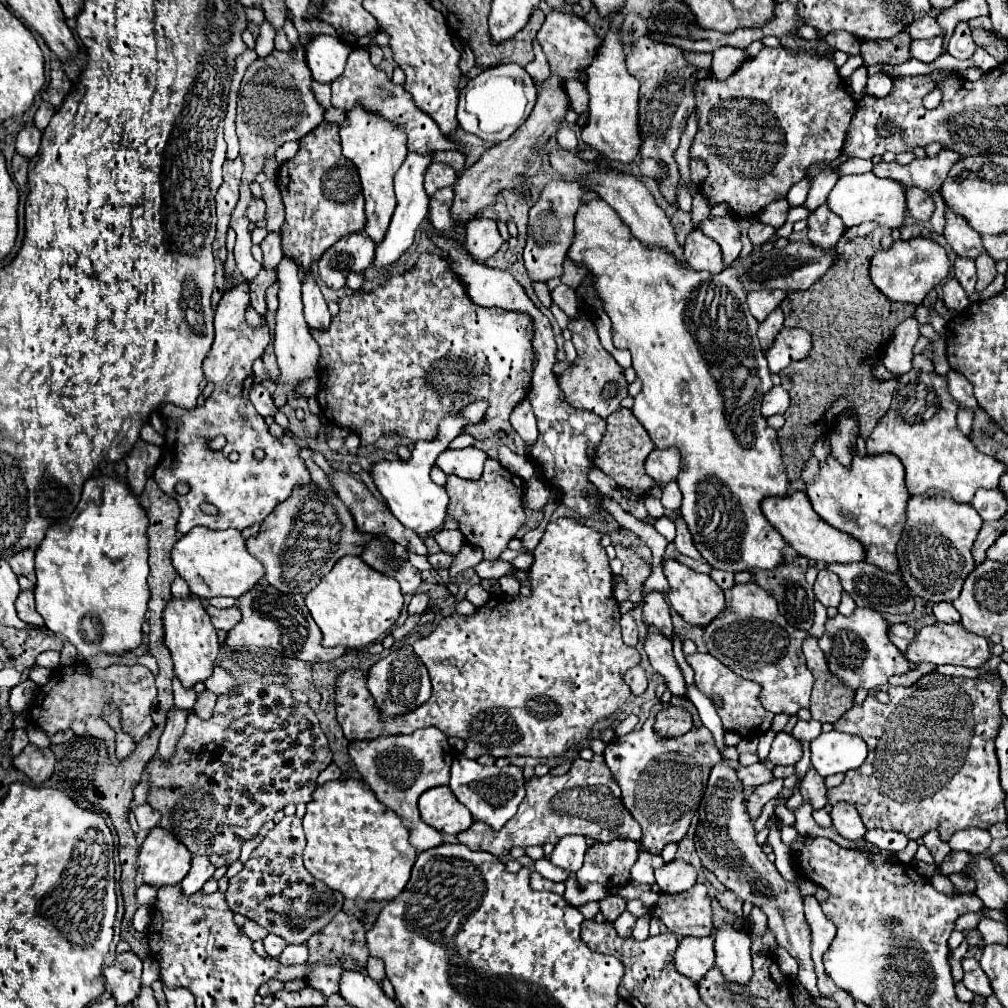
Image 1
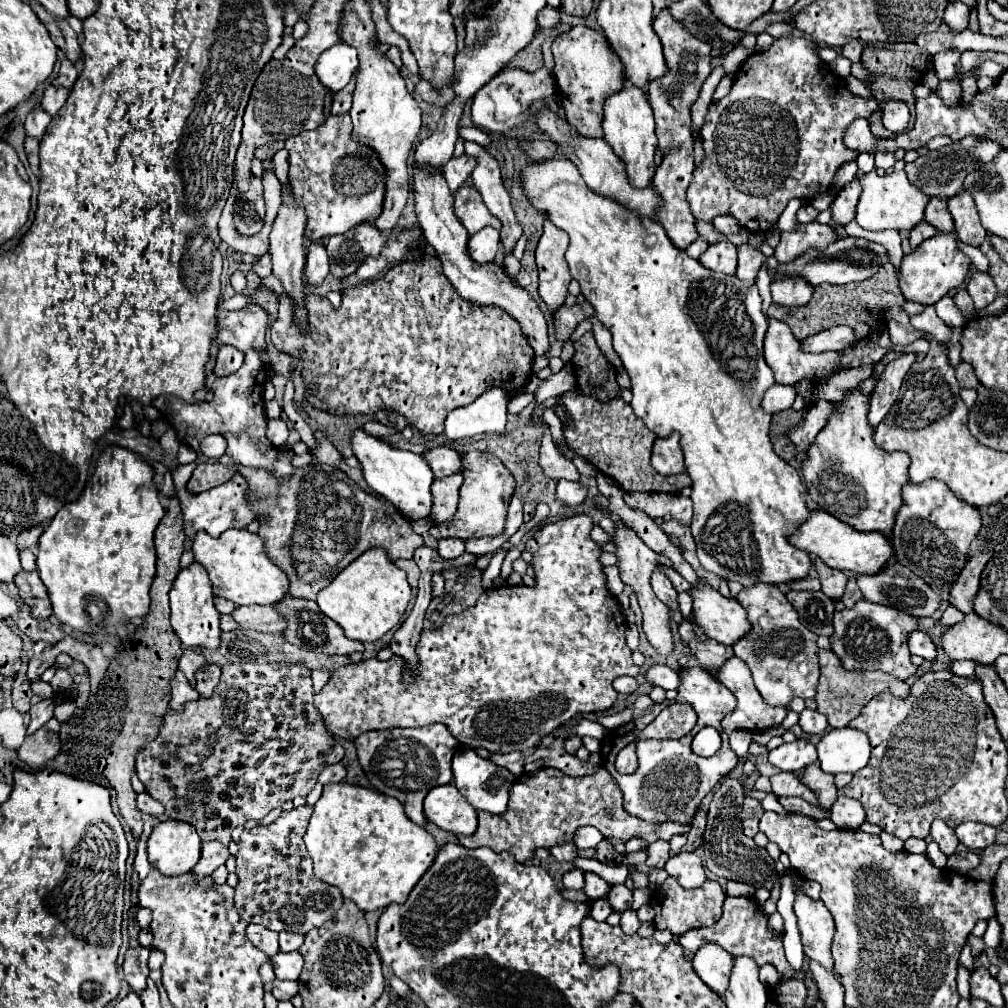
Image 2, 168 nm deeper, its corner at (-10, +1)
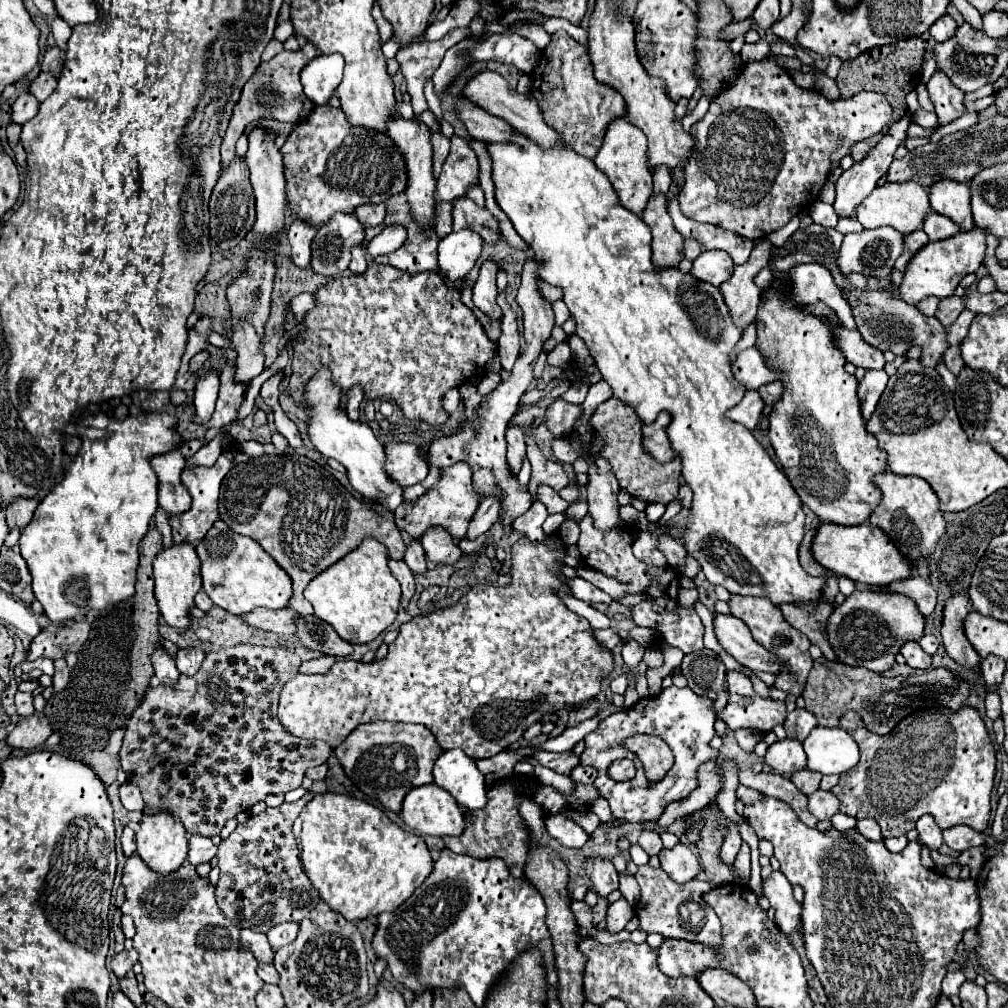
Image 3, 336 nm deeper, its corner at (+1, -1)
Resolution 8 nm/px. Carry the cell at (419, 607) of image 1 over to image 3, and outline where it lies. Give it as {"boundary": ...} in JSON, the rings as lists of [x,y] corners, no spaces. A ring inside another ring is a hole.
{"boundary":[[[413,540],[409,546],[407,546],[407,550],[405,550],[405,558],[403,558],[405,562],[407,562],[407,566],[413,570],[413,572],[419,572],[419,574],[423,574],[425,570],[427,570],[427,560],[425,560],[425,552],[423,552],[423,548],[421,548],[421,542],[419,540]]]}

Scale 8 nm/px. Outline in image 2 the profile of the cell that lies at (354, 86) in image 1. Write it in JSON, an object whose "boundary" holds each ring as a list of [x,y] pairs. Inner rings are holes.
{"boundary":[[[464,142],[464,150],[468,156],[476,158],[476,168],[472,172],[472,180],[476,190],[482,194],[486,208],[502,222],[502,246],[504,252],[512,252],[518,238],[522,236],[522,226],[516,220],[514,208],[510,204],[510,196],[500,178],[500,166],[494,156],[490,156],[480,144]]]}

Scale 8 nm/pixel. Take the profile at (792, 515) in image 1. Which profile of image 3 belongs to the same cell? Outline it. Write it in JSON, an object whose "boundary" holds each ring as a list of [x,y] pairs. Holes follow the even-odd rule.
{"boundary":[[[869,522],[861,526],[821,524],[813,540],[813,556],[823,564],[823,568],[835,572],[837,576],[847,576],[853,582],[861,582],[867,586],[883,588],[893,580],[905,580],[905,576],[911,576],[909,560],[901,556],[901,552],[885,536],[885,532],[881,532],[877,526],[871,526]]]}

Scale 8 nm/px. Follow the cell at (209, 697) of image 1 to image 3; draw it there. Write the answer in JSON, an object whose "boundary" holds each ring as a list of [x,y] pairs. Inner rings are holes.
{"boundary":[[[187,646],[187,648],[179,648],[177,650],[177,668],[181,674],[187,674],[187,676],[193,676],[199,668],[201,668],[201,662],[203,662],[203,656],[205,652],[195,648],[195,646]]]}

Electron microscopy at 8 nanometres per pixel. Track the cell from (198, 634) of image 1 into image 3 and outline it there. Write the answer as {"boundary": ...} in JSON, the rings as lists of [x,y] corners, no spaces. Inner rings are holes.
{"boundary":[[[181,542],[163,548],[153,562],[153,574],[155,574],[155,598],[165,624],[173,628],[189,628],[189,608],[193,606],[195,594],[201,590],[199,556],[195,552],[195,546],[189,542]]]}

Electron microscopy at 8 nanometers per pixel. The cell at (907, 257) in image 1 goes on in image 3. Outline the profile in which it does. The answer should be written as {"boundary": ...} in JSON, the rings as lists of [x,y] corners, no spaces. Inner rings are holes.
{"boundary":[[[973,228],[969,232],[959,232],[947,240],[929,242],[925,248],[921,248],[911,258],[911,262],[905,270],[905,276],[903,276],[903,284],[899,288],[901,298],[907,304],[917,304],[919,300],[923,300],[927,296],[935,296],[939,300],[951,296],[955,292],[955,288],[959,286],[959,282],[967,274],[977,272],[977,268],[983,264],[983,256],[985,256],[985,248],[987,248],[985,236],[987,236],[985,228]]]}

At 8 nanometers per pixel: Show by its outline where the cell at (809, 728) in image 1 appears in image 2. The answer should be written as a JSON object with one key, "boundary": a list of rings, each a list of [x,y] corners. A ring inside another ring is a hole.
{"boundary":[[[804,710],[800,714],[800,728],[808,734],[820,734],[828,728],[828,722],[826,722],[826,716],[822,716],[820,712],[814,712],[814,710]]]}

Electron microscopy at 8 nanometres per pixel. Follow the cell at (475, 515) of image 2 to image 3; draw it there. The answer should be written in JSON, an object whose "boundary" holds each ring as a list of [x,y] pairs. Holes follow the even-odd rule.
{"boundary":[[[457,462],[451,468],[443,468],[441,470],[441,480],[429,490],[425,492],[425,496],[421,496],[415,502],[405,502],[401,504],[401,508],[397,508],[395,514],[395,524],[399,530],[407,532],[411,538],[419,538],[427,528],[441,524],[453,538],[461,540],[467,532],[467,526],[471,522],[473,512],[479,506],[481,496],[473,490],[471,486],[471,470],[467,464]]]}

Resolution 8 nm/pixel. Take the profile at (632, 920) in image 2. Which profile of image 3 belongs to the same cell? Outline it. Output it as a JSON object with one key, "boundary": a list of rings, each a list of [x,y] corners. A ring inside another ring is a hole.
{"boundary":[[[621,896],[617,902],[613,902],[609,906],[609,912],[607,912],[607,930],[613,932],[613,934],[621,932],[631,918],[633,918],[633,908]]]}

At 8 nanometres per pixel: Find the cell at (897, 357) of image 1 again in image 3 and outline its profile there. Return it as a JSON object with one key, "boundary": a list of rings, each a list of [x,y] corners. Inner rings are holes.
{"boundary":[[[869,370],[861,380],[859,380],[859,388],[857,388],[857,396],[859,396],[859,404],[861,404],[861,416],[863,420],[869,420],[885,386],[887,386],[889,376],[885,374],[885,370]]]}

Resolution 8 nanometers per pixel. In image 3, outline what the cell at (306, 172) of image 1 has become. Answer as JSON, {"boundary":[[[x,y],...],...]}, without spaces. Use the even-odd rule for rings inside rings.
{"boundary":[[[329,104],[315,106],[307,120],[303,120],[287,138],[281,148],[285,162],[285,180],[287,180],[287,200],[297,218],[321,226],[337,212],[353,214],[361,204],[377,204],[387,202],[391,196],[405,192],[407,188],[407,168],[405,158],[397,152],[397,146],[389,138],[387,132],[373,132],[369,128],[353,126],[345,120],[341,108],[333,108]]]}

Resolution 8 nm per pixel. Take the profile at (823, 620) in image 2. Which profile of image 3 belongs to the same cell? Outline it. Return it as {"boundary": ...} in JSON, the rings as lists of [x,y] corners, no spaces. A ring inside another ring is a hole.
{"boundary":[[[817,602],[817,604],[783,604],[781,612],[783,612],[785,620],[795,630],[805,634],[811,640],[811,644],[821,648],[821,652],[823,652],[823,656],[827,660],[837,662],[837,656],[835,656],[835,652],[833,652],[833,648],[831,648],[831,644],[827,640],[827,630],[825,630],[827,618],[833,612],[831,604],[827,604],[827,602]]]}

